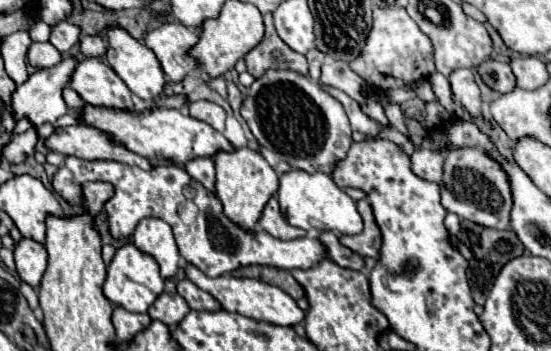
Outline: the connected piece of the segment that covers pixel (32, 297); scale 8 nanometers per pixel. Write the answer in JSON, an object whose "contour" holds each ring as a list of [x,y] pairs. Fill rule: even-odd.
{"contour":[[[21,281],[20,287],[19,287],[19,292],[21,292],[21,294],[23,294],[23,296],[25,296],[30,308],[33,311],[36,310],[37,308],[39,308],[38,295],[34,288],[29,286],[27,283]]]}

